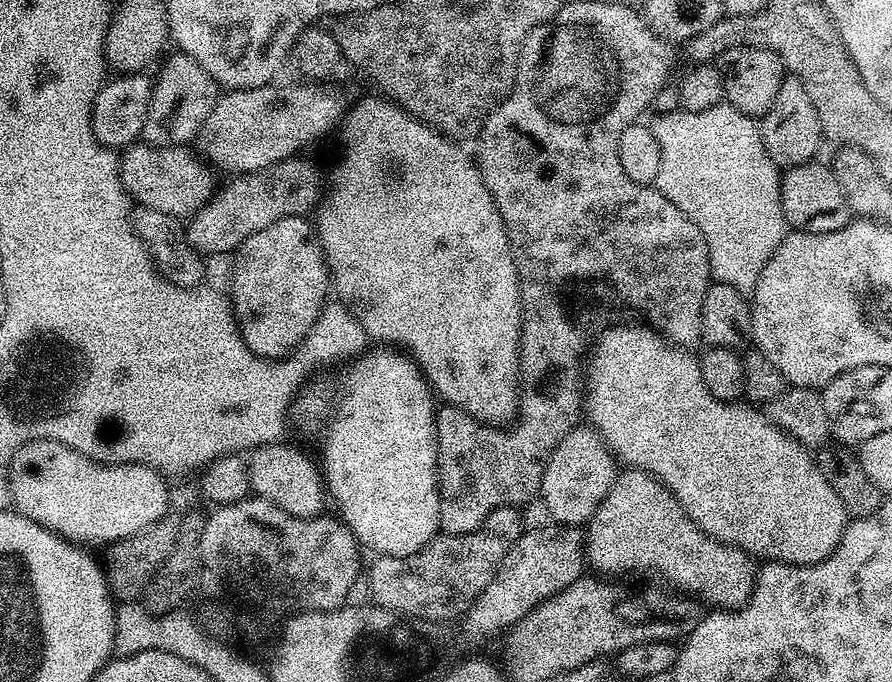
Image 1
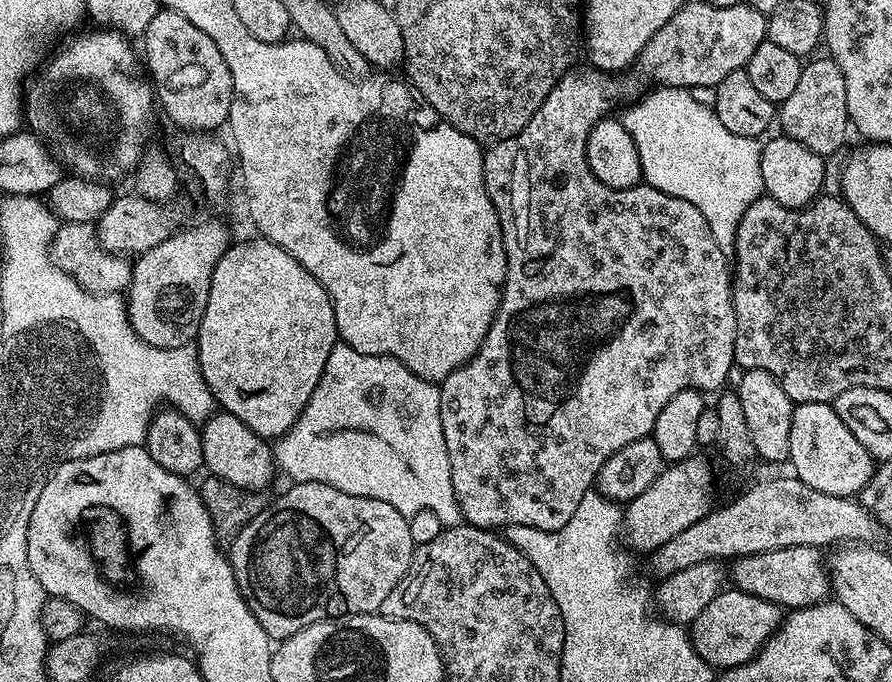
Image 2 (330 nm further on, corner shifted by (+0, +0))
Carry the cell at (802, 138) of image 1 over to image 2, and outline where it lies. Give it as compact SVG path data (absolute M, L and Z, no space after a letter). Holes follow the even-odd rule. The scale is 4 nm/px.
M823 58L824 60L809 59L801 67L798 86L786 98L778 108L778 124L781 124L783 135L802 142L810 150L814 150L819 156L831 157L831 152L836 152L844 144L844 139L850 133L850 121L848 119L848 107L846 106L846 78L842 78L842 70L837 66L835 60Z

